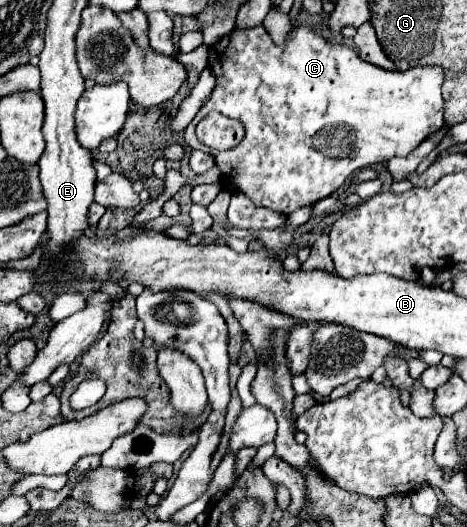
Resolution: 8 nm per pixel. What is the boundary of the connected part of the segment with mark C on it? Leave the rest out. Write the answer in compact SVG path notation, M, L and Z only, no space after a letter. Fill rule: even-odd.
M264 26L250 28L250 30L233 30L228 35L220 38L214 46L210 46L210 68L212 68L212 72L216 76L216 88L214 88L208 104L204 104L204 108L196 114L192 124L184 130L184 140L192 150L202 150L202 152L208 152L208 154L212 154L216 158L216 166L222 170L222 176L224 176L222 182L230 184L230 188L234 188L234 192L242 190L246 196L252 198L252 202L256 206L266 206L266 208L270 208L270 210L274 210L278 214L284 214L284 216L292 214L298 208L316 204L318 200L330 196L334 190L338 190L346 182L346 178L350 178L354 172L358 172L358 170L362 170L366 166L372 166L372 164L378 164L378 162L388 162L394 156L408 156L420 142L424 142L428 136L432 136L434 132L438 132L444 126L444 100L442 100L442 94L440 94L440 78L444 74L442 74L440 66L424 66L424 68L416 66L416 68L410 68L406 72L382 70L382 68L378 68L378 66L374 66L370 62L364 62L350 46L346 46L346 44L330 44L322 36L314 34L314 30L310 26L294 28L294 32L290 34L290 38L286 40L284 46L276 46L270 40L270 36L264 30ZM212 108L216 112L222 112L228 118L242 120L242 124L246 128L246 136L240 142L240 146L234 146L230 150L214 150L214 148L208 148L206 144L198 142L198 138L194 134L194 128Z

